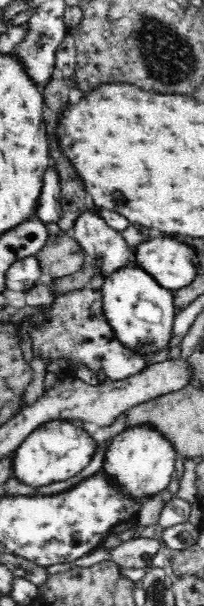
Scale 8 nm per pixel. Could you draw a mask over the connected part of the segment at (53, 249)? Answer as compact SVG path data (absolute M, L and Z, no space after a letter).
M65 232L59 237L51 235L47 244L37 257L42 266L42 273L51 276L51 280L74 275L87 261L82 247Z

